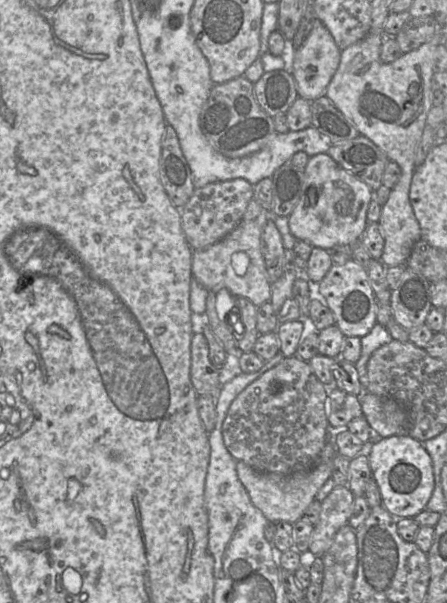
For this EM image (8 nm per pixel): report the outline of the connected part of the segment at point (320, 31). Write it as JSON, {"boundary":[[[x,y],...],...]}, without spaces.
{"boundary":[[[315,17],[311,31],[303,44],[294,52],[291,75],[295,80],[298,96],[308,101],[325,96],[325,91],[339,67],[340,58],[341,50],[334,38],[324,24]]]}

